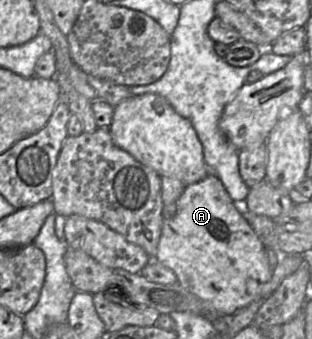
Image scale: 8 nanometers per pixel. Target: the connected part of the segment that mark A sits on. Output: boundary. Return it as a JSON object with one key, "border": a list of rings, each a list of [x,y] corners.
{"border":[[[214,174],[207,175],[201,181],[186,186],[176,203],[175,213],[163,219],[157,253],[151,258],[172,270],[183,288],[224,316],[231,316],[240,308],[262,299],[263,287],[274,272],[267,249],[245,219],[244,210],[244,206],[240,207],[232,200]]]}

